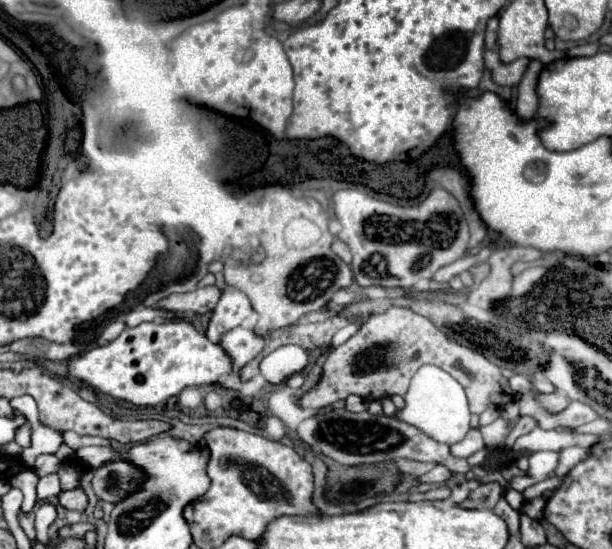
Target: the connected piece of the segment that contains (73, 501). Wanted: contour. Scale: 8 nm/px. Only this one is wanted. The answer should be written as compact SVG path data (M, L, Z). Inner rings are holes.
M75 488L75 490L69 490L69 492L61 492L59 500L61 500L61 504L65 508L71 508L71 510L85 510L87 508L87 496L83 494L81 488Z

